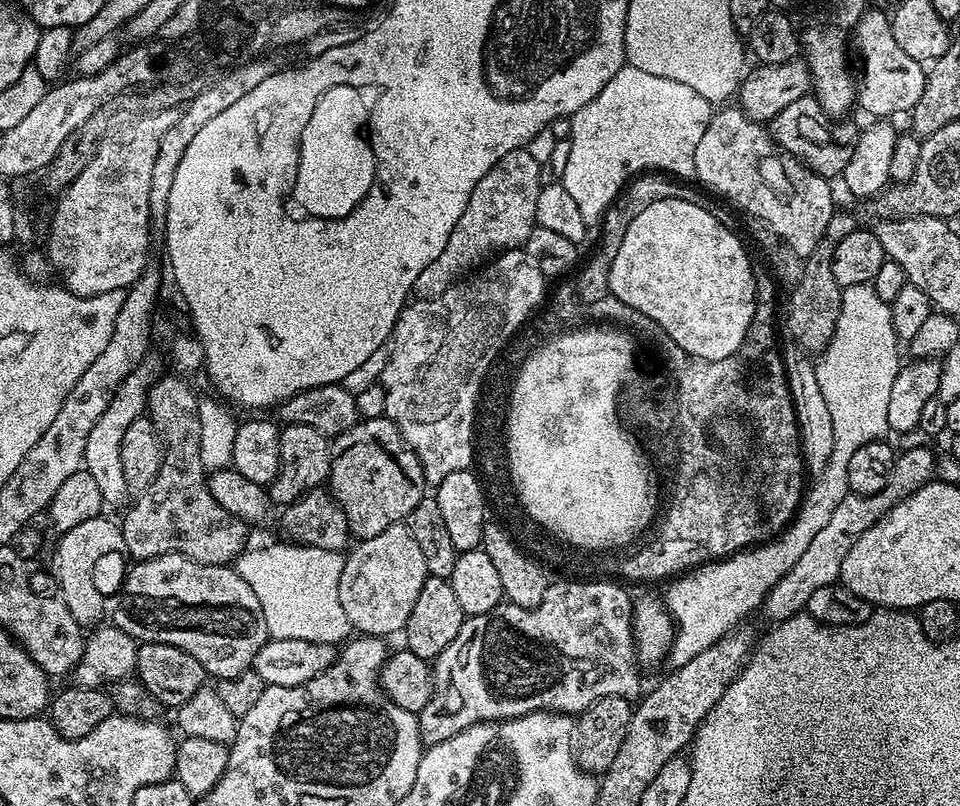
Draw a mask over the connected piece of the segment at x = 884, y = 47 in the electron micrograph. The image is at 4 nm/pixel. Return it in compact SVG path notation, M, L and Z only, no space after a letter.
M865 11L864 17L856 23L854 44L860 47L860 60L864 63L864 73L858 76L858 108L869 112L872 118L896 118L892 116L899 112L911 113L926 84L926 68L898 46L889 13Z

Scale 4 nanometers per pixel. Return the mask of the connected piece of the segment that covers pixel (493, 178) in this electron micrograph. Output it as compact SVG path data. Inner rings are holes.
M527 147L518 150L510 150L498 162L494 162L491 170L474 186L474 194L470 194L470 202L466 202L466 210L462 210L462 218L454 226L450 234L450 242L446 242L446 250L418 274L415 295L421 300L438 298L447 288L453 284L463 281L469 274L475 273L481 266L489 263L493 258L502 252L510 252L513 248L523 248L524 244L530 238L530 234L538 227L536 222L536 211L538 210L538 194L542 187L540 180L542 166L530 158Z

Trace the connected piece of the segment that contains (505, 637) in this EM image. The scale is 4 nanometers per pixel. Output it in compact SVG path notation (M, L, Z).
M608 578L569 579L549 583L542 602L533 608L502 602L486 614L465 619L458 638L431 665L432 697L418 714L420 738L425 745L442 742L487 720L509 720L531 712L579 714L603 696L641 695L642 665L632 633L633 597L628 597L623 583Z

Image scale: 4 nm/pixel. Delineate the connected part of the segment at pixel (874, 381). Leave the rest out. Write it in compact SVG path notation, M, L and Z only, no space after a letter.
M875 283L843 289L842 310L838 314L834 334L815 361L818 386L822 386L826 407L830 409L830 423L834 425L834 450L830 454L830 462L826 470L813 479L816 481L812 489L803 493L800 507L795 509L783 532L724 559L701 564L676 576L668 584L668 593L663 593L662 599L672 616L672 623L676 625L676 636L666 657L669 669L686 666L686 662L702 654L702 650L710 650L714 642L747 621L744 619L763 605L769 590L792 569L798 558L802 558L818 530L830 522L838 502L850 494L847 467L854 452L860 446L883 441L889 435L886 410L894 378L902 367L900 348L902 352L902 344L894 328L891 303L878 298Z

